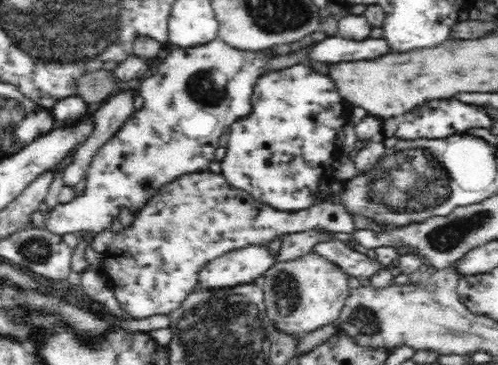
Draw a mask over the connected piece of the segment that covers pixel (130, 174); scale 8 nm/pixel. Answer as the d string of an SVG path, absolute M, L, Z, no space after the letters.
M217 39L213 42L190 48L171 48L170 52L158 64L158 72L141 82L139 96L144 99L143 107L134 111L128 120L96 151L90 164L86 188L77 198L66 204L58 203L52 210L44 213L46 228L54 234L84 232L100 234L108 230L112 222L120 216L122 210L138 212L168 183L182 175L210 171L210 164L215 160L218 140L229 132L231 124L248 116L252 111L251 99L254 88L261 76L268 73L268 62L278 54L274 50L246 51L239 50Z

